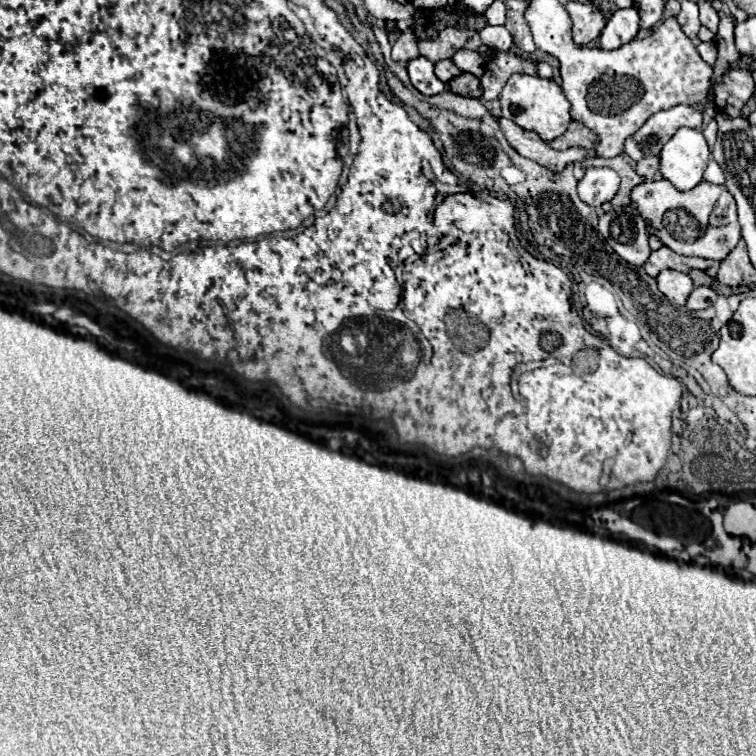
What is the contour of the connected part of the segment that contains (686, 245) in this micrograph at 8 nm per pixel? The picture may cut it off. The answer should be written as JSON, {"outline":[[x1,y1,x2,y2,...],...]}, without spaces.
{"outline":[[644,181,632,189,632,205,644,215,654,233,664,245,680,255,694,255,722,261,740,241,740,225,736,215,736,201,726,185,702,181,690,191,678,191,670,181]]}

